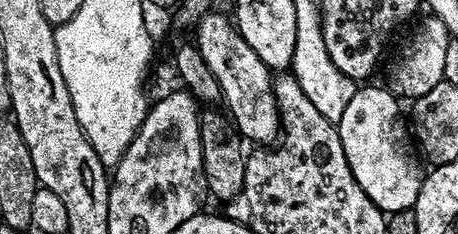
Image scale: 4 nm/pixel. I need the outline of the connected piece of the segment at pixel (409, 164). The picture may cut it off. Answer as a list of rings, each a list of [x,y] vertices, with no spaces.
[[[368,86],[357,87],[354,98],[350,98],[345,112],[342,113],[338,125],[342,138],[342,150],[346,150],[346,162],[350,162],[350,170],[354,174],[358,186],[362,186],[366,198],[370,198],[370,202],[374,202],[374,206],[378,206],[385,214],[404,211],[415,205],[426,172],[425,169],[420,169],[421,157],[414,147],[409,125],[405,117],[404,120],[402,118],[401,101],[387,87],[384,87],[385,89],[364,87]]]

